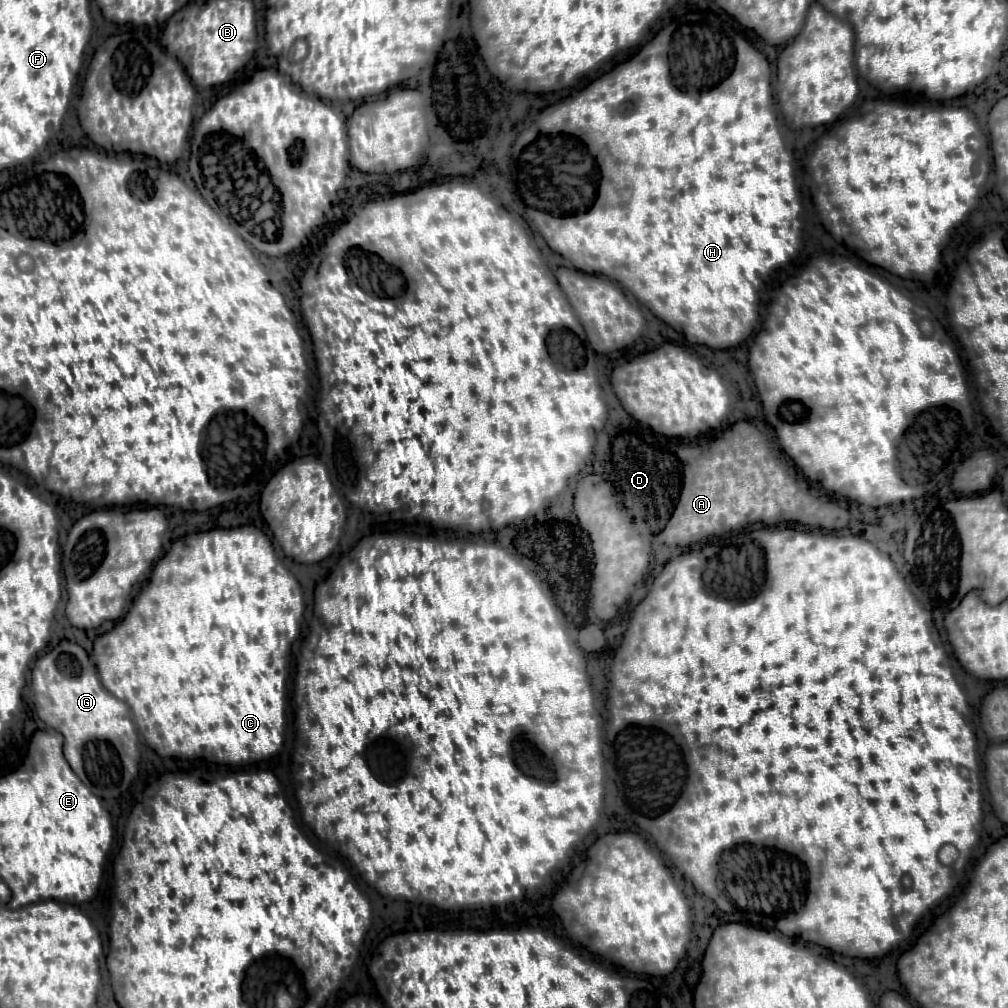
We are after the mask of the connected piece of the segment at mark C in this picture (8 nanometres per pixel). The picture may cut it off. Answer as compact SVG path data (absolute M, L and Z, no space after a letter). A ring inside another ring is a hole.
M252 524L238 528L214 528L208 532L194 532L178 538L172 548L158 560L154 566L148 586L136 596L128 616L122 622L116 622L110 632L98 636L94 640L94 662L102 680L102 686L114 694L118 700L124 700L134 714L134 722L138 726L139 738L156 750L160 756L170 758L206 758L216 764L228 766L246 766L260 762L264 758L280 752L284 742L285 706L286 706L286 654L300 634L300 620L304 612L302 590L290 570L276 558L274 546L270 538Z

